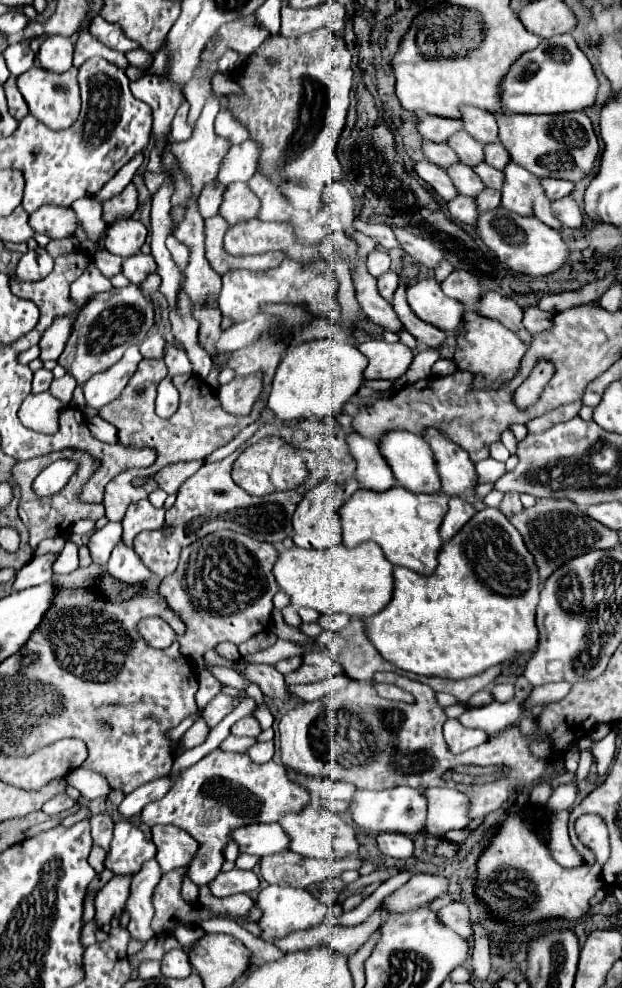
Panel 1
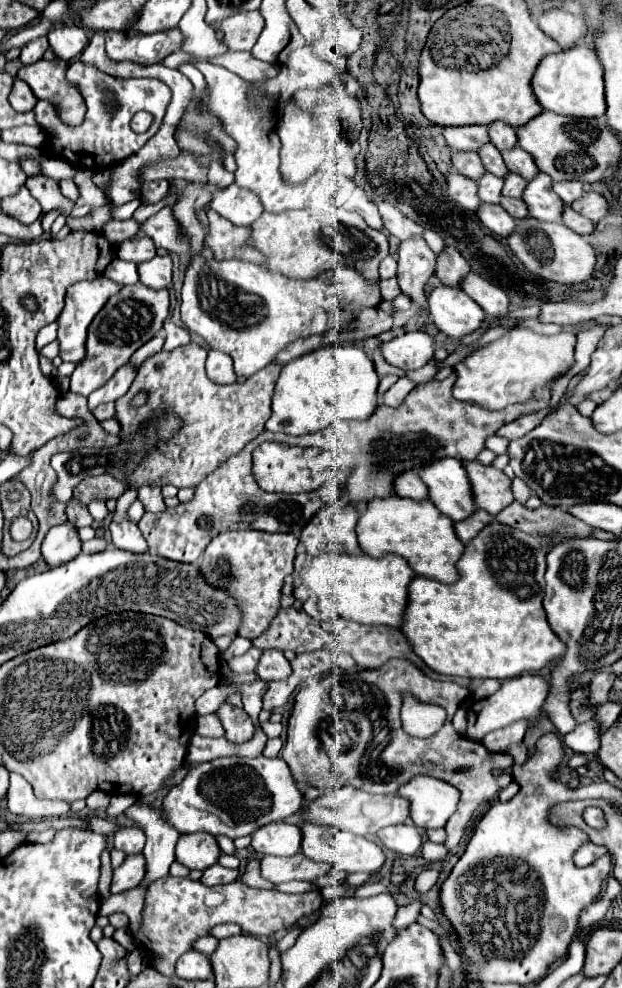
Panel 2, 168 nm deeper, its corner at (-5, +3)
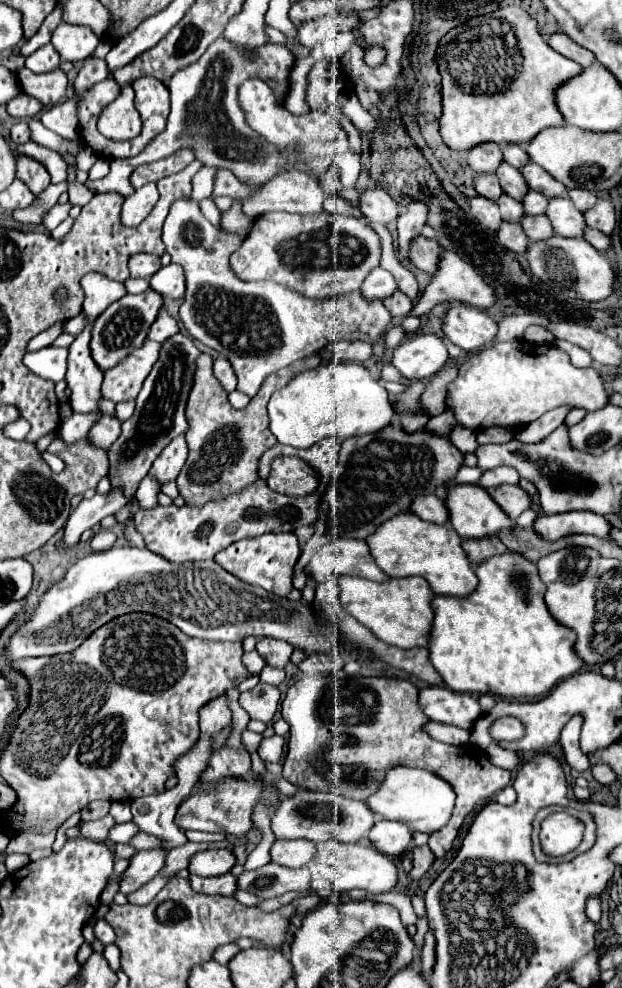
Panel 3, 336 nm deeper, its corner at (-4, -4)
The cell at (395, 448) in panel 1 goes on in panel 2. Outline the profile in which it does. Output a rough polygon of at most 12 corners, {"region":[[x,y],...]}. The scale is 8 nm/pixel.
{"region":[[459,459],[417,467],[429,501],[453,521],[475,509]]}

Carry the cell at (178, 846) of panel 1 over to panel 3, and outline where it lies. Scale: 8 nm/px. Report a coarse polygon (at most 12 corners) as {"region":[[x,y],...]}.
{"region":[[230,848],[202,850],[188,870],[198,876],[222,876],[236,864]]}

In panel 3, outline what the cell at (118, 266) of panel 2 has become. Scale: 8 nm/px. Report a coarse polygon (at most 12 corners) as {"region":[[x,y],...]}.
{"region":[[128,278],[124,282],[128,294],[140,294],[150,288],[144,278]]}

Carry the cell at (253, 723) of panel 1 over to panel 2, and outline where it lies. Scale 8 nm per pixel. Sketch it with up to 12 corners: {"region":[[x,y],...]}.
{"region":[[229,703],[217,709],[225,737],[235,743],[253,737],[251,717]]}

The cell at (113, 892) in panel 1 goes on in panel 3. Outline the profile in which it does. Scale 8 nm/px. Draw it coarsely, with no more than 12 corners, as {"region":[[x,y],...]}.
{"region":[[140,850],[122,874],[120,892],[154,880],[168,852]]}

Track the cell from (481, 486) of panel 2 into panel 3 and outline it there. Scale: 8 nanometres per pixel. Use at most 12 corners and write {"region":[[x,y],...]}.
{"region":[[518,484],[490,488],[488,494],[516,520],[532,506]]}

